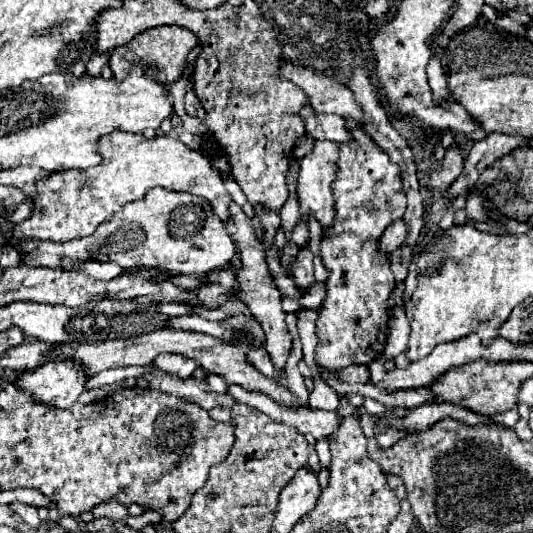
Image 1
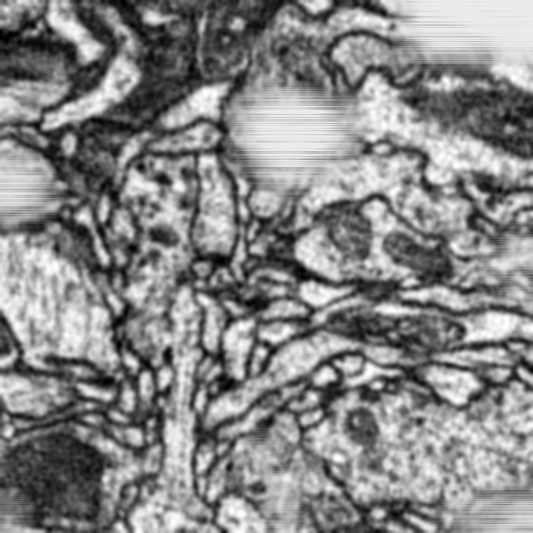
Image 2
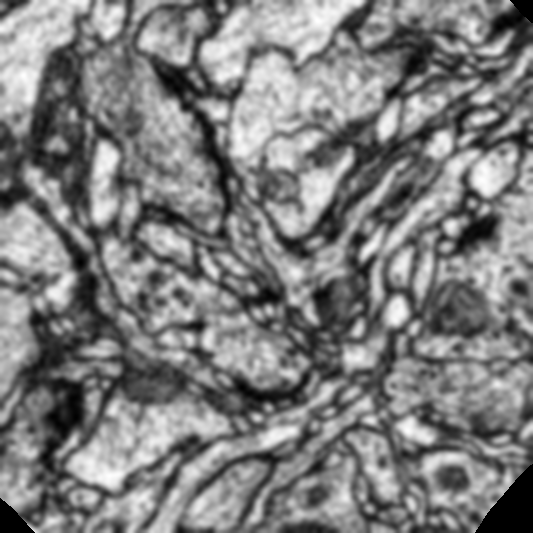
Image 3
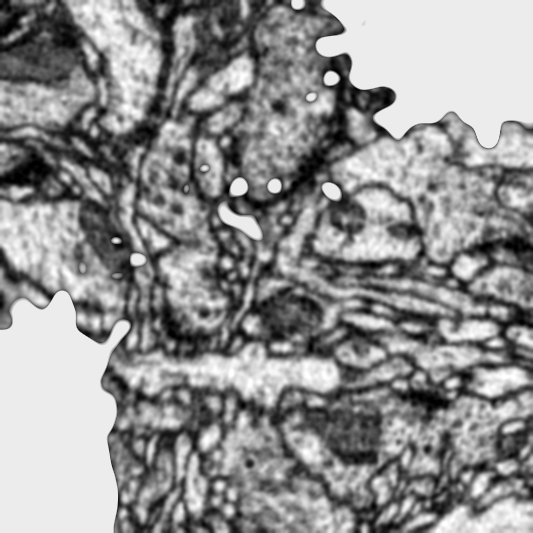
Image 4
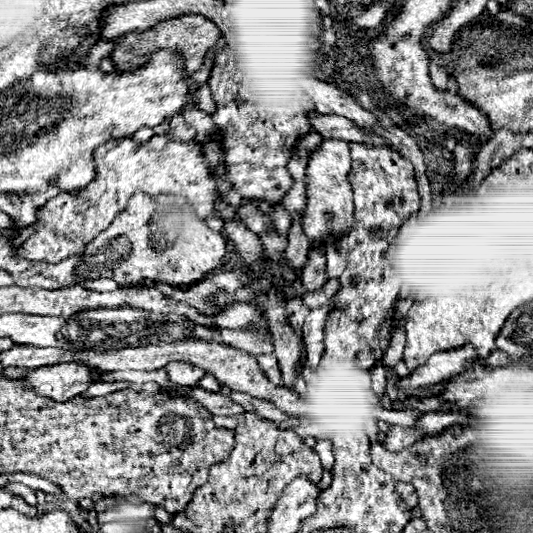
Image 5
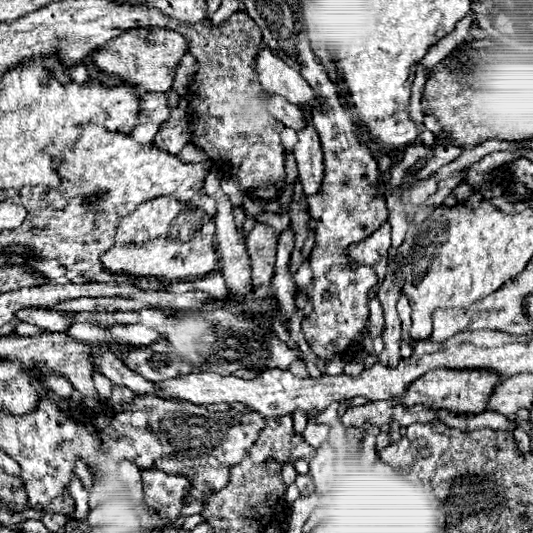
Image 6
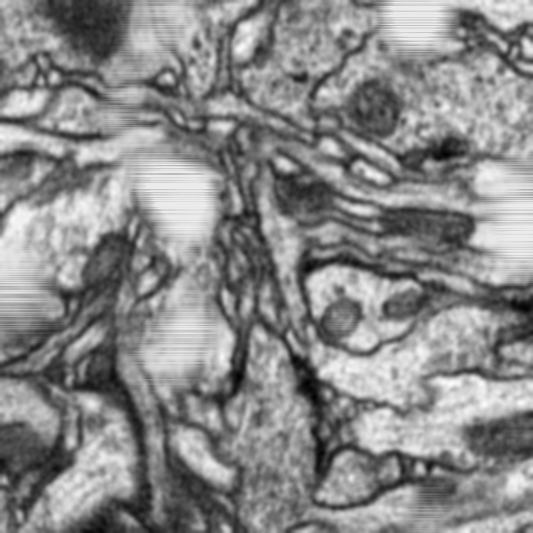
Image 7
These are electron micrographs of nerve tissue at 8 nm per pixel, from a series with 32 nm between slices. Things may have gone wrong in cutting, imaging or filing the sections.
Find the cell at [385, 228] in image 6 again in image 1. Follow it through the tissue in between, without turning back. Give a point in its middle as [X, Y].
[393, 236]

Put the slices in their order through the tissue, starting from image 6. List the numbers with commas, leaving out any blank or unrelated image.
6, 4, 3, 7, 1, 5, 2

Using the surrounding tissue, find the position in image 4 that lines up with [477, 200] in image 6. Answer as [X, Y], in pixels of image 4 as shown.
[49, 185]

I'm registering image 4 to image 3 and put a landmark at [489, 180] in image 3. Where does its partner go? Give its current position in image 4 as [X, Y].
[477, 383]

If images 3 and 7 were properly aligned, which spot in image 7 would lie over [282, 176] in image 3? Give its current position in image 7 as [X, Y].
[347, 325]

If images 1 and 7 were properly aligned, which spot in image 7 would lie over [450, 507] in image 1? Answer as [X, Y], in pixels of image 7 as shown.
[117, 0]

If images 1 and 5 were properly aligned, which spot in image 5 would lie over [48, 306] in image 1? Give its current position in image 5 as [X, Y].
[39, 317]

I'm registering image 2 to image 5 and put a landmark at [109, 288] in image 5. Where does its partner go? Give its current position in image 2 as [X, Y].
[409, 285]

